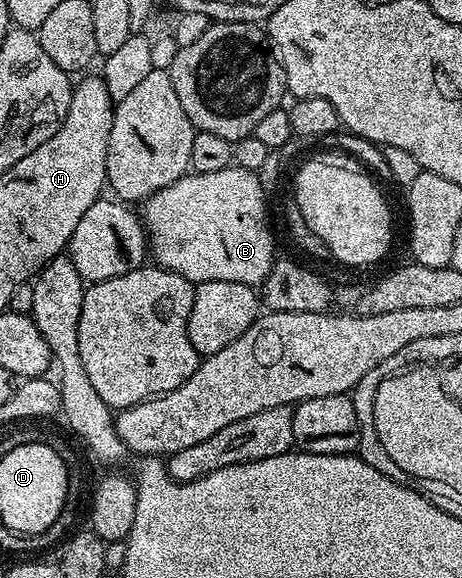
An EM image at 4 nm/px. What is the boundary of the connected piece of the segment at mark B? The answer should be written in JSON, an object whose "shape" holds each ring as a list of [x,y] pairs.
{"shape":[[[236,165],[215,173],[187,173],[179,181],[159,189],[144,200],[143,230],[147,247],[156,266],[179,273],[196,285],[207,281],[235,281],[250,285],[264,284],[275,262],[269,215],[265,212],[267,196],[260,188],[257,172]]]}

